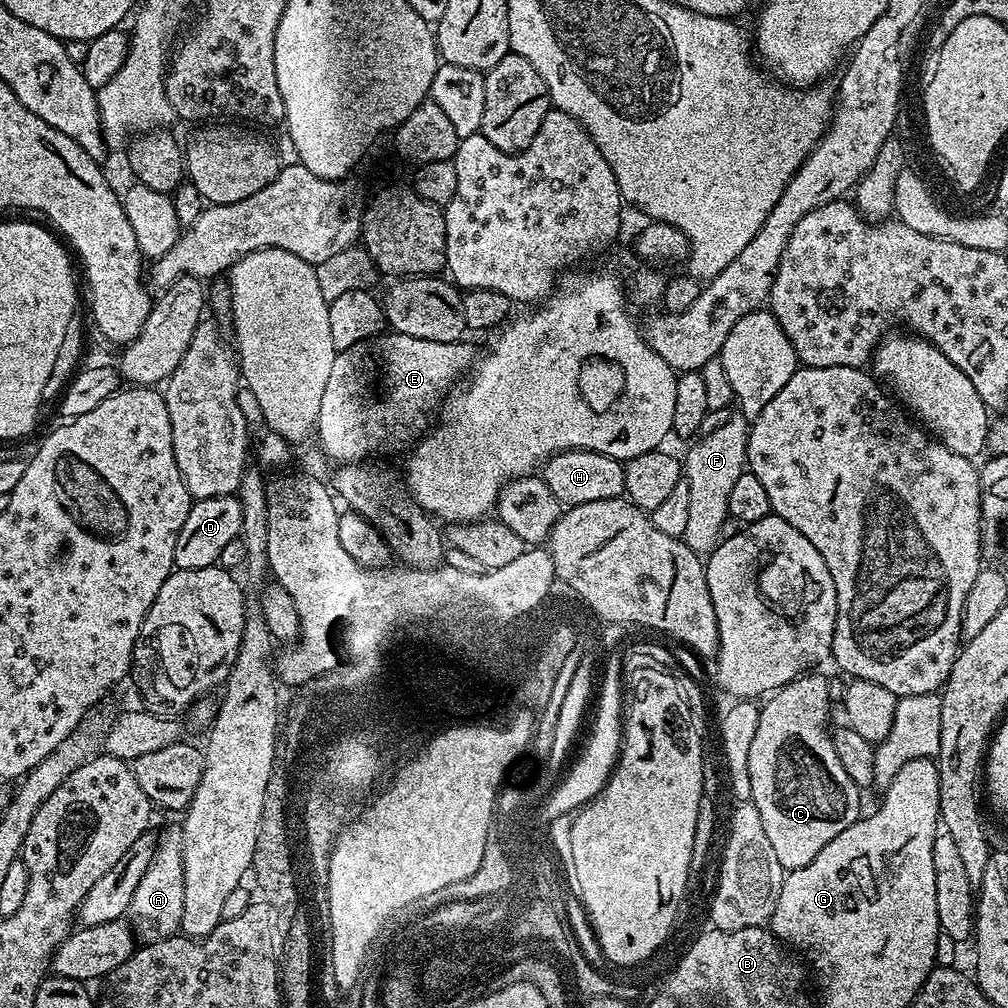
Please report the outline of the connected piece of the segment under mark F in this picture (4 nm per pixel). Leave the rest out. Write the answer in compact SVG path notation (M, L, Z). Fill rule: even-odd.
M729 415L728 420L722 422L722 426L718 426L718 430L703 433L695 441L697 444L682 456L683 479L688 481L690 502L690 518L686 521L682 539L690 546L690 550L701 554L711 553L725 531L724 520L729 519L730 493L735 480L746 471L749 427L749 421L743 416Z

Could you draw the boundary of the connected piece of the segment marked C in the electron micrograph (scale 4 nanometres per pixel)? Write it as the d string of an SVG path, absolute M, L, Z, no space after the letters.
M805 674L791 680L786 686L777 688L760 704L758 731L754 733L754 743L750 745L750 803L758 806L766 838L770 838L770 846L774 846L774 854L785 870L801 868L806 866L806 862L814 862L814 858L818 858L818 850L822 850L826 842L838 838L846 826L862 816L862 789L850 782L850 774L846 766L838 762L838 754L832 745L828 708L833 707L833 702L826 691L828 676L812 675L816 674Z

